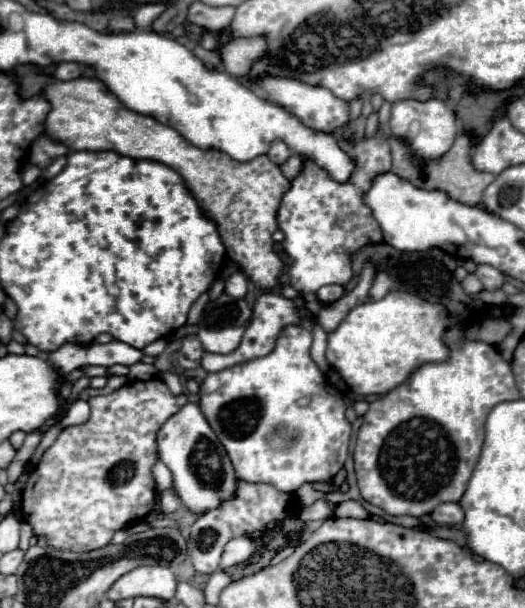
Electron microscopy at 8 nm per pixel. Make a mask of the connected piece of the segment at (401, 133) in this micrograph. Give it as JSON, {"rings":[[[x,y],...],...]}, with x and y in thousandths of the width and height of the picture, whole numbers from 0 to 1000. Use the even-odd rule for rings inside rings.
{"rings":[[[830,158],[830,161],[819,161],[815,168],[792,168],[792,164],[777,161],[770,168],[750,168],[747,171],[743,217],[750,224],[758,224],[758,227],[777,230],[781,243],[796,257],[830,263],[846,250],[853,250],[857,240],[865,237],[865,230],[869,230],[869,224],[876,217],[876,197],[872,197],[869,184],[857,178],[853,158]]]}

